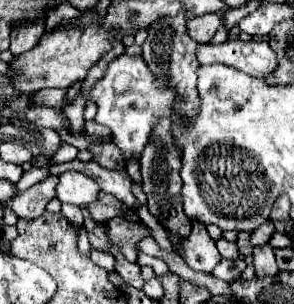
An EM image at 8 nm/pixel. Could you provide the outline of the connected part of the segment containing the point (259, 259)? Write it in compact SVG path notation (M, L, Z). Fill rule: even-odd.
M262 245L262 247L254 249L254 269L256 269L256 277L274 277L274 275L278 275L274 249L270 245Z

